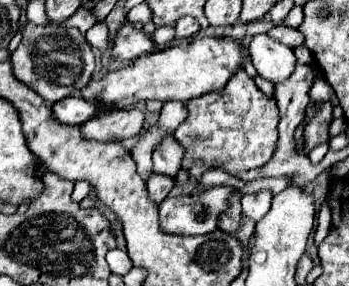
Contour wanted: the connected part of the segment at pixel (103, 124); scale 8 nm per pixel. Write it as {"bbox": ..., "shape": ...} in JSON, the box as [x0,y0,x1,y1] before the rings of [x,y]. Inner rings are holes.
{"bbox":[81,109,145,141],"shape":[[[123,109],[123,111],[107,111],[97,115],[95,119],[83,123],[81,133],[87,139],[95,141],[123,141],[135,137],[143,129],[145,113],[139,109]]]}

